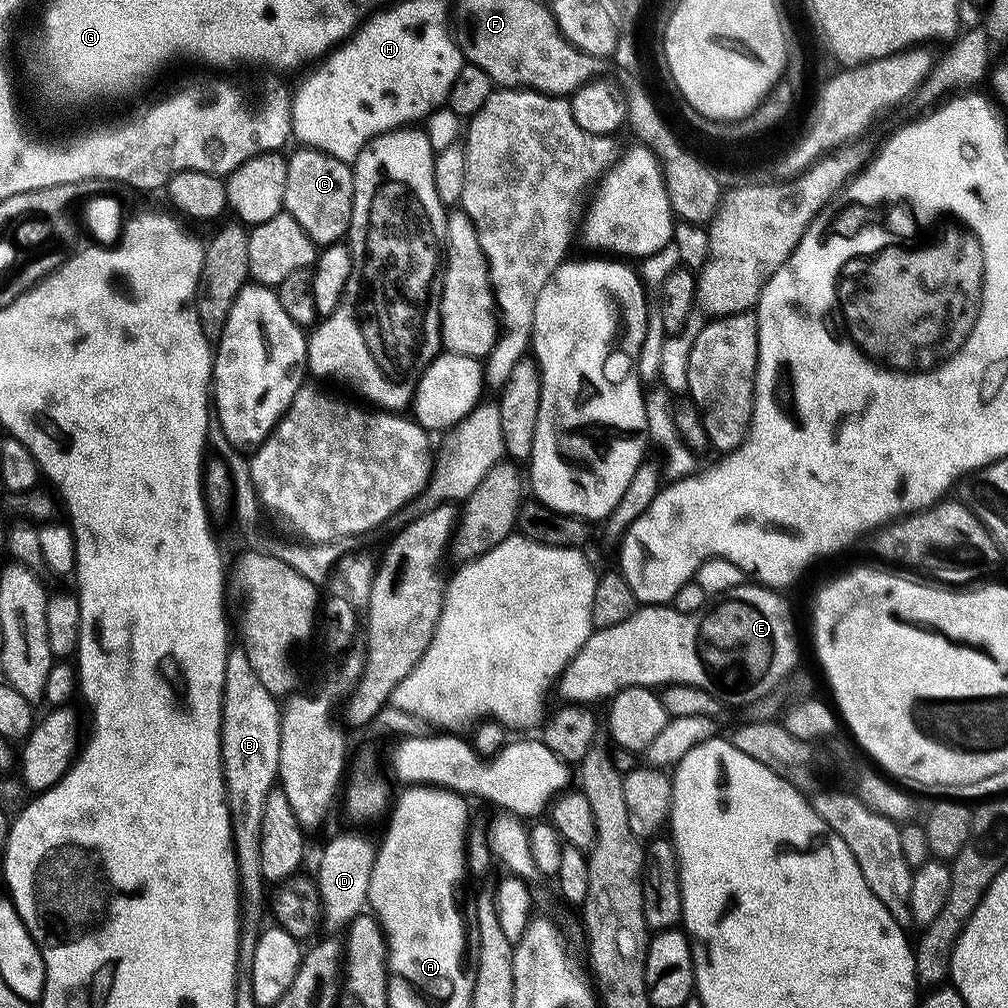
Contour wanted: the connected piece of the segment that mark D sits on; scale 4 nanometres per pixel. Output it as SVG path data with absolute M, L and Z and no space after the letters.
M342 834L325 848L316 883L323 904L324 926L332 931L329 933L345 931L367 909L377 851L377 847L374 844L372 846L368 839L356 834Z

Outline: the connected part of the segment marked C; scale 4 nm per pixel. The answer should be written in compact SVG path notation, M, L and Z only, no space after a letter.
M297 149L288 160L285 211L294 217L318 248L343 241L351 231L354 170L349 164L314 149Z

